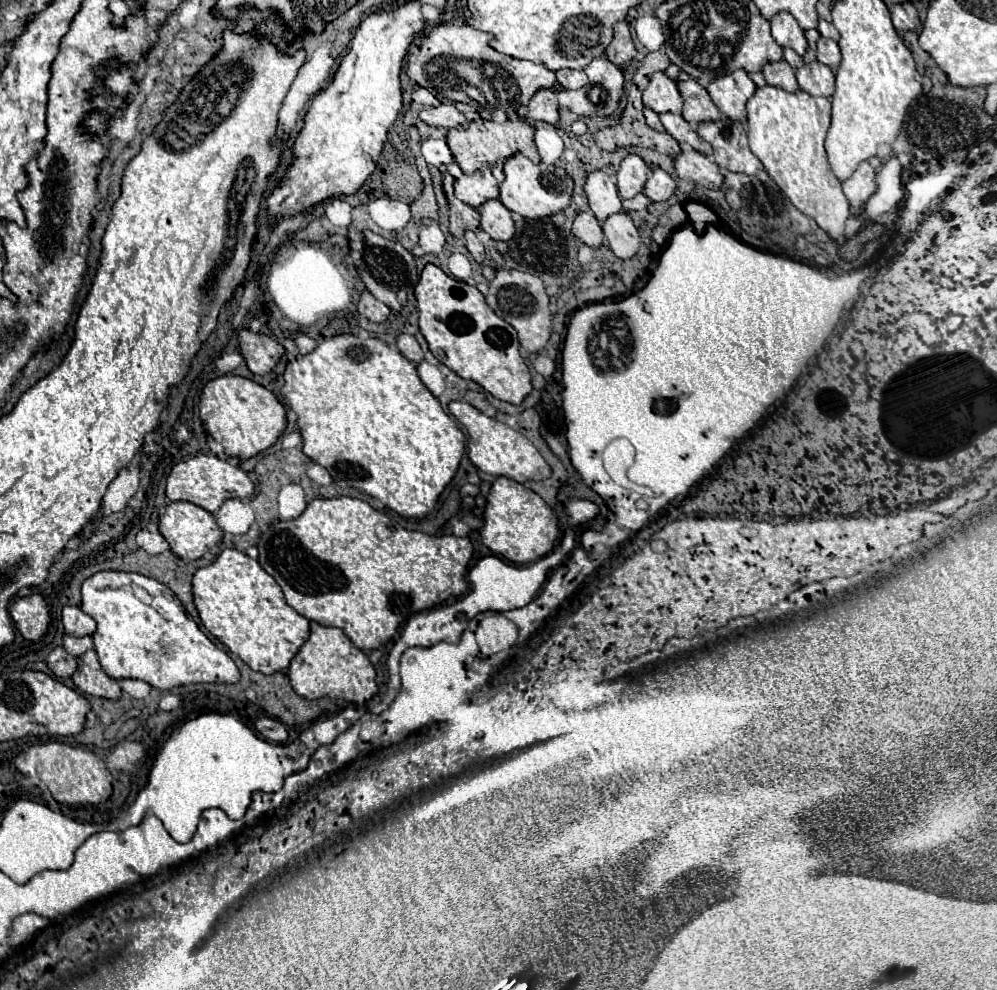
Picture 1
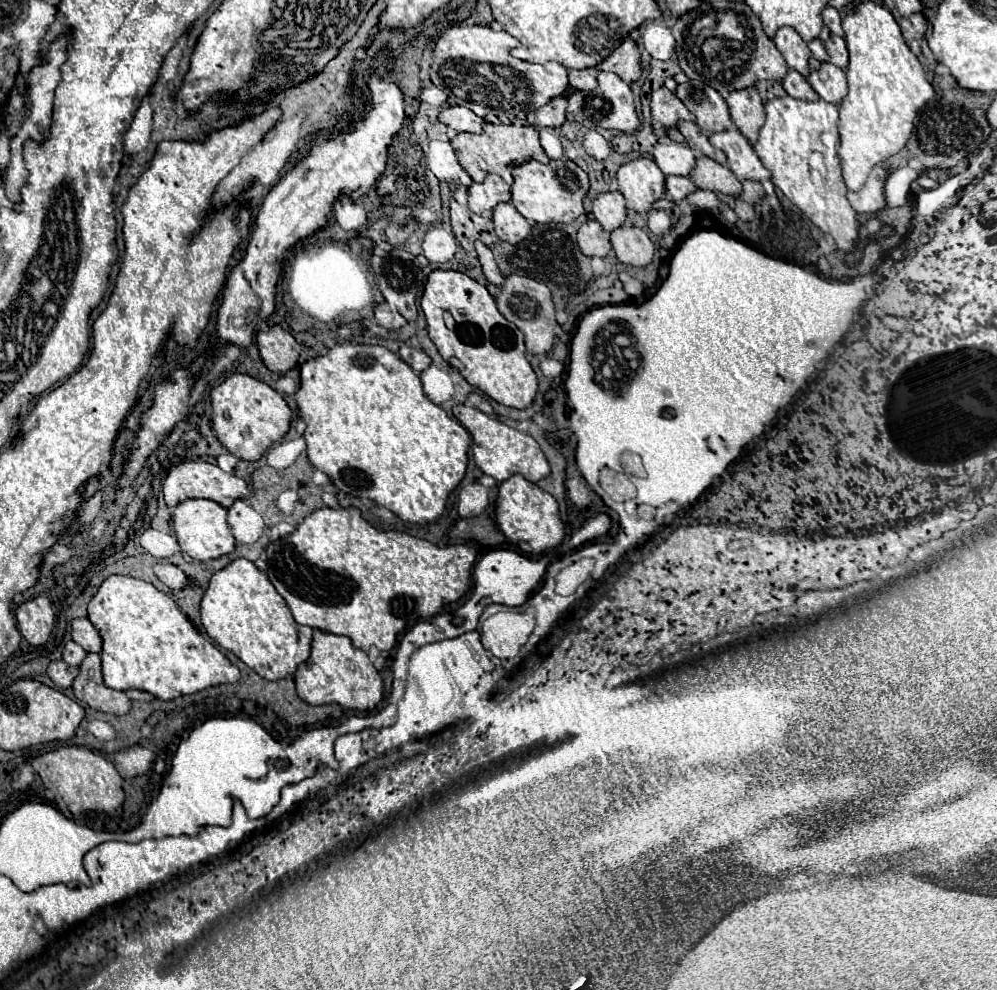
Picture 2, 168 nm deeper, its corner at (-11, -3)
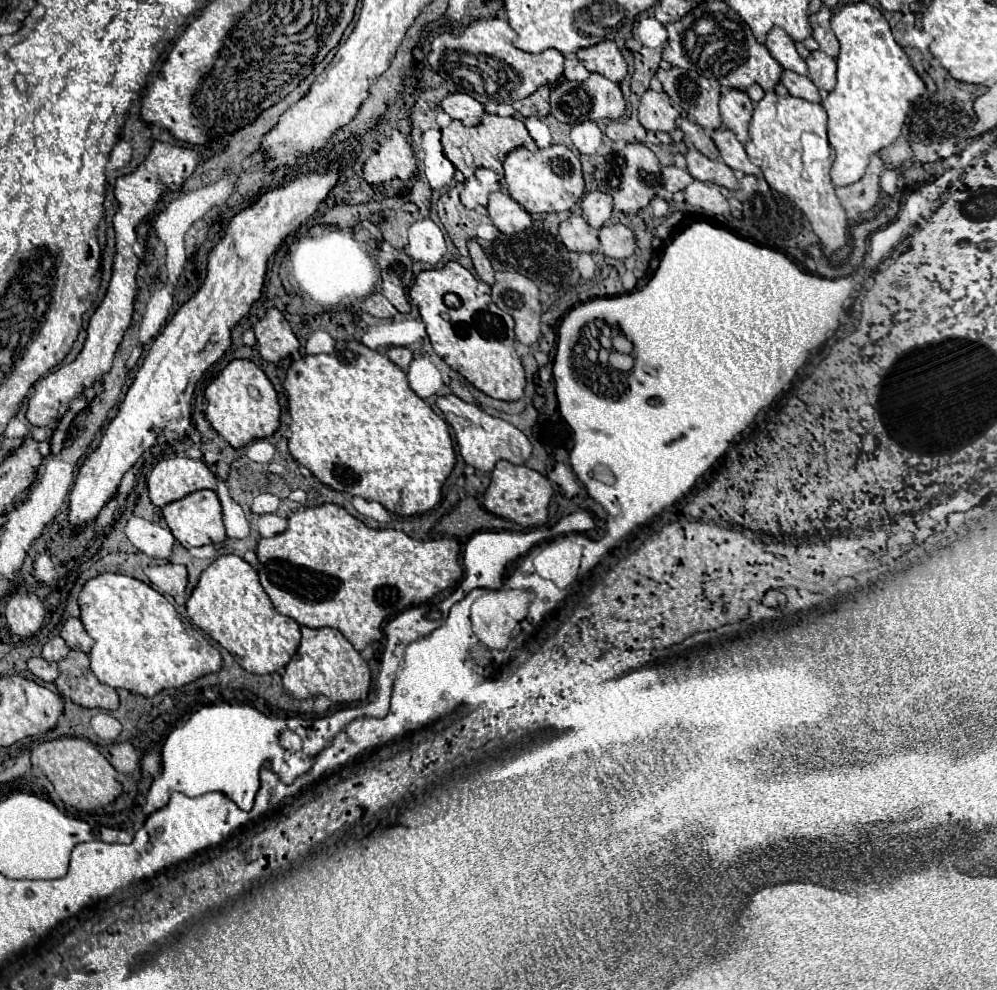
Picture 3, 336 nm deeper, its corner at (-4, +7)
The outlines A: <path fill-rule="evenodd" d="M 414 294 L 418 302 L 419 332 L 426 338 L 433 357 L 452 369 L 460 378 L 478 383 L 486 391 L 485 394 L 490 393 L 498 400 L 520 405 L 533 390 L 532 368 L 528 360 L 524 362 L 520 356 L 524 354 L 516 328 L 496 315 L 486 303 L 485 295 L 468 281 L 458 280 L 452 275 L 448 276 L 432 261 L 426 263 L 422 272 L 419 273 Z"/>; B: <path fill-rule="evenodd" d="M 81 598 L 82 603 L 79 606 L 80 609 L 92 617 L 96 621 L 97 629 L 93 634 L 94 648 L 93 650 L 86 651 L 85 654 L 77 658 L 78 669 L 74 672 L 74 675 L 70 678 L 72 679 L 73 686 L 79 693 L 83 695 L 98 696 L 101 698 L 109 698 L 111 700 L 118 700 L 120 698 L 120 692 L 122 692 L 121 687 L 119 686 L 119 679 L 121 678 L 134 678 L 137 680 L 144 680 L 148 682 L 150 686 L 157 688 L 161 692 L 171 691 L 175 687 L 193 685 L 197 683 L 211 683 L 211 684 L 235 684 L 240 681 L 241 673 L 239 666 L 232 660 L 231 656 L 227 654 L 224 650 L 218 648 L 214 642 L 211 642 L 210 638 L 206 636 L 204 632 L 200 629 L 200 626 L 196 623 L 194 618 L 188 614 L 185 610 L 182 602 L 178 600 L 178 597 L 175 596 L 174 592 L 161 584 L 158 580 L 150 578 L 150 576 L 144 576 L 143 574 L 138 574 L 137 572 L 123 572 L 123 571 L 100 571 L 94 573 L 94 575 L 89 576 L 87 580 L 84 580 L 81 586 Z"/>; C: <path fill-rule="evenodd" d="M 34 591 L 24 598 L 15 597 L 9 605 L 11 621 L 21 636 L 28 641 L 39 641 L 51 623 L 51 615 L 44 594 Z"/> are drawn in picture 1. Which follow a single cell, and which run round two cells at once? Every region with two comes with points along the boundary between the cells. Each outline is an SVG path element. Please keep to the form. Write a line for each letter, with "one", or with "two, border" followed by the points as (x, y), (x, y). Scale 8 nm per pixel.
A: one
B: two, border (93, 650), (97, 654), (103, 671), (118, 680)
C: one

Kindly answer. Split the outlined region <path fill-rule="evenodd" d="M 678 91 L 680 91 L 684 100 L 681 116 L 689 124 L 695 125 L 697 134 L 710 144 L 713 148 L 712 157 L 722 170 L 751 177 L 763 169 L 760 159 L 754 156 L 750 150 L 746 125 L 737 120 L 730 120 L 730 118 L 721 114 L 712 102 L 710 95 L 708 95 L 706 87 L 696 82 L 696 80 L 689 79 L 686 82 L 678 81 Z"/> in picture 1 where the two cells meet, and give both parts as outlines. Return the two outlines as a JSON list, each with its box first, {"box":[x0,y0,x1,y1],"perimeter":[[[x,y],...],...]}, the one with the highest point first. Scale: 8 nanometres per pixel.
[{"box":[678,80,722,125],"perimeter":[[[696,80],[678,81],[678,91],[684,100],[681,116],[689,124],[697,125],[700,122],[719,120],[721,117],[722,114],[712,102],[706,87]]]},{"box":[695,115,763,177],"perimeter":[[[721,115],[719,120],[700,122],[695,130],[713,148],[713,159],[725,171],[749,177],[763,169],[760,159],[752,154],[746,125]]]}]

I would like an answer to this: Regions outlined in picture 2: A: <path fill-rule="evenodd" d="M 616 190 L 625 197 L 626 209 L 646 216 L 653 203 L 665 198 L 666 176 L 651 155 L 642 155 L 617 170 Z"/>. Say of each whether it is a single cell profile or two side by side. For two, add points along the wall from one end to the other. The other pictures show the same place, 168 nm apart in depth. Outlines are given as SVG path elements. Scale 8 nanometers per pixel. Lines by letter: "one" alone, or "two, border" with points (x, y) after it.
A: one

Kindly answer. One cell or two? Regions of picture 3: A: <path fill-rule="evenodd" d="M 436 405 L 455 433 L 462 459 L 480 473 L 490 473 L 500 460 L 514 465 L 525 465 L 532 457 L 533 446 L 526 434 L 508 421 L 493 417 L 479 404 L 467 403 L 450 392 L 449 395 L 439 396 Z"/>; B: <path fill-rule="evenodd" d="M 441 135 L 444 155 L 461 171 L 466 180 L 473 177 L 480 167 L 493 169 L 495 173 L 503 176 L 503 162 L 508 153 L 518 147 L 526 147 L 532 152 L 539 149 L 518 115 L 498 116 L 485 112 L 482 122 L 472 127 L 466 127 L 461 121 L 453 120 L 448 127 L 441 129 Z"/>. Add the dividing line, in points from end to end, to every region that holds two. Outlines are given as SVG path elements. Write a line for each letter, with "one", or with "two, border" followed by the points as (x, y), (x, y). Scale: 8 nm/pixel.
A: one
B: one

